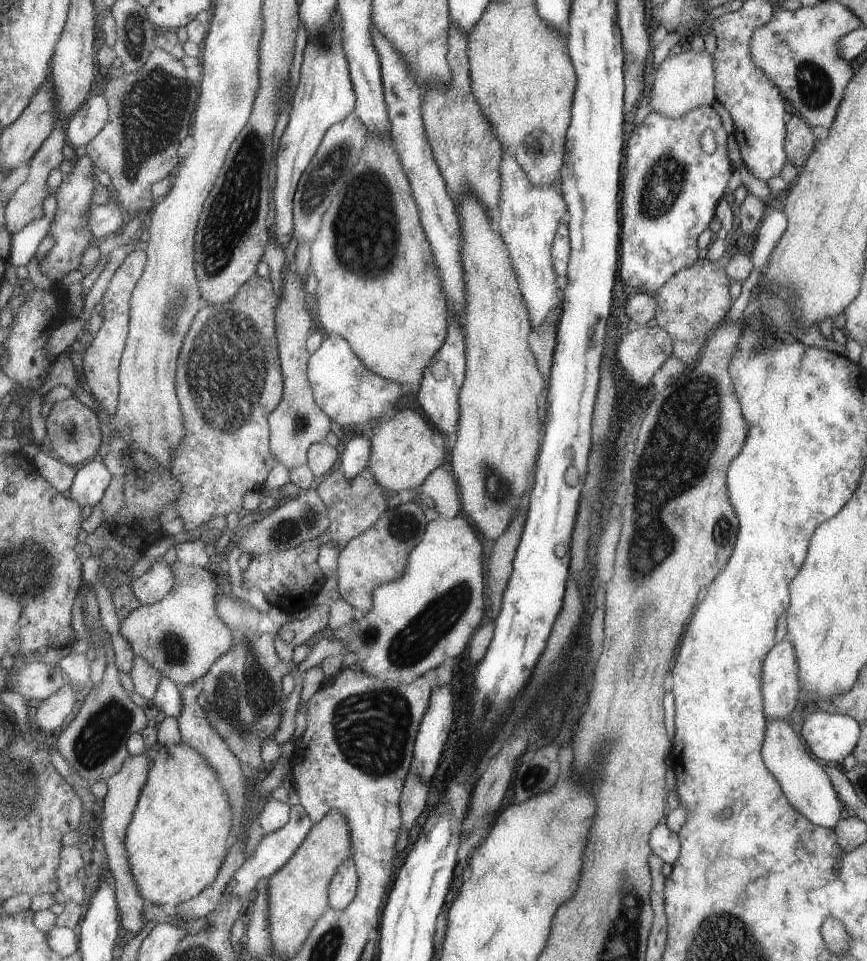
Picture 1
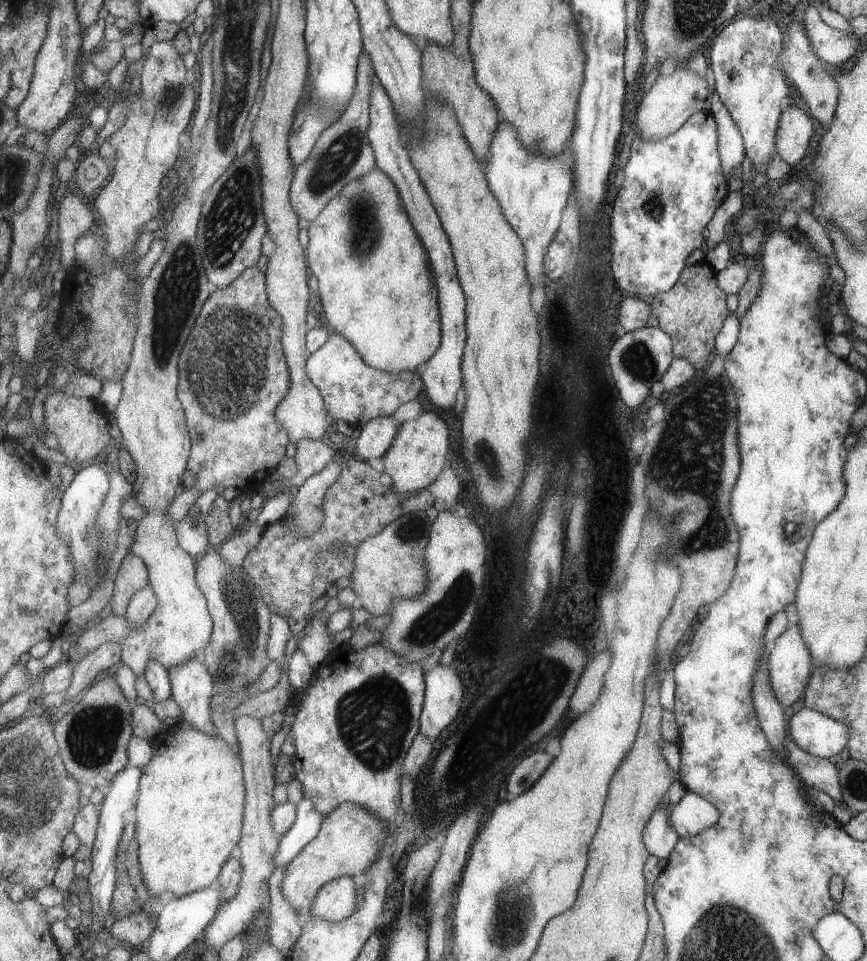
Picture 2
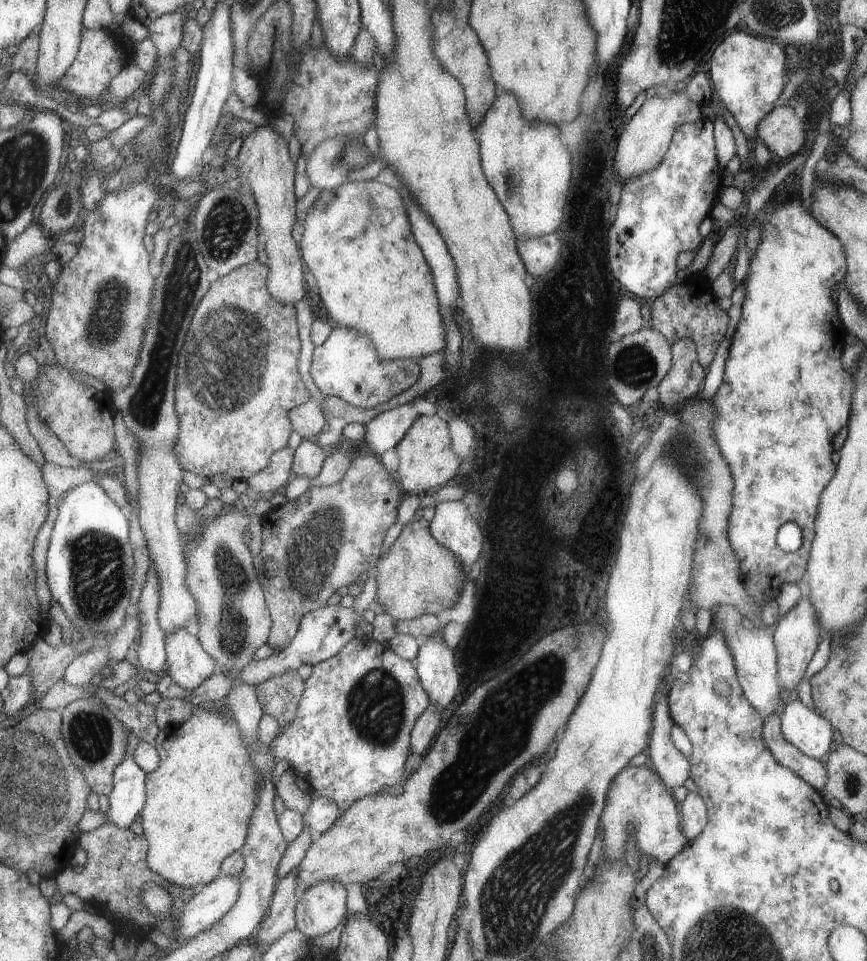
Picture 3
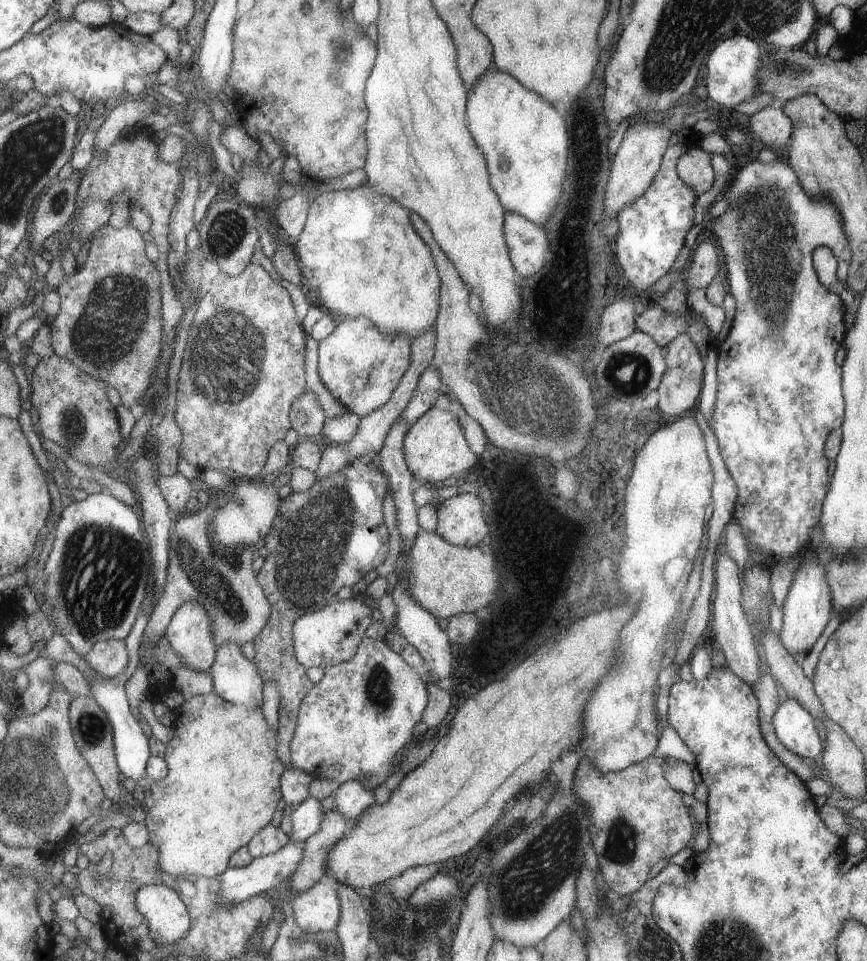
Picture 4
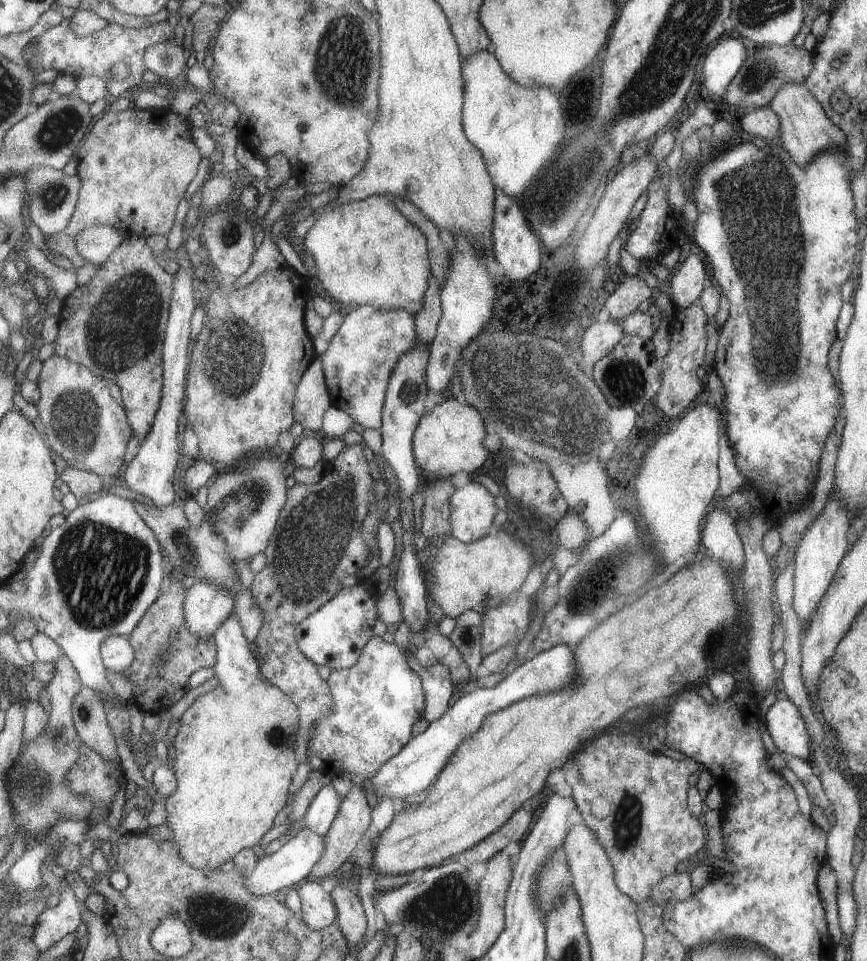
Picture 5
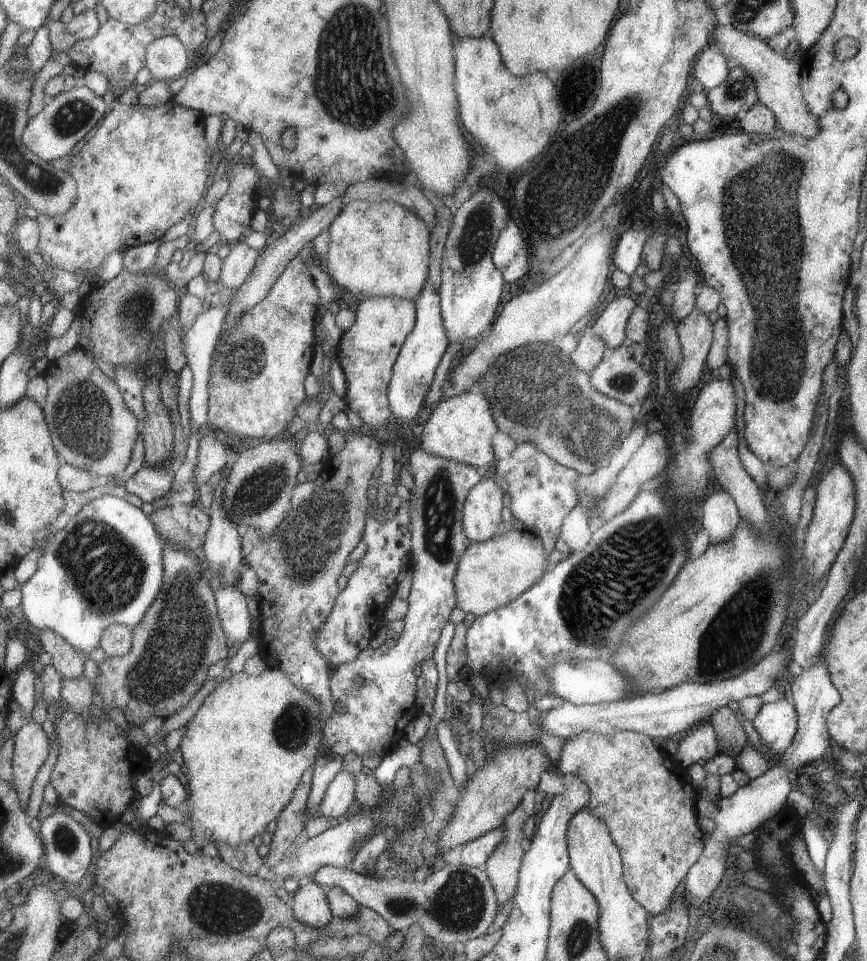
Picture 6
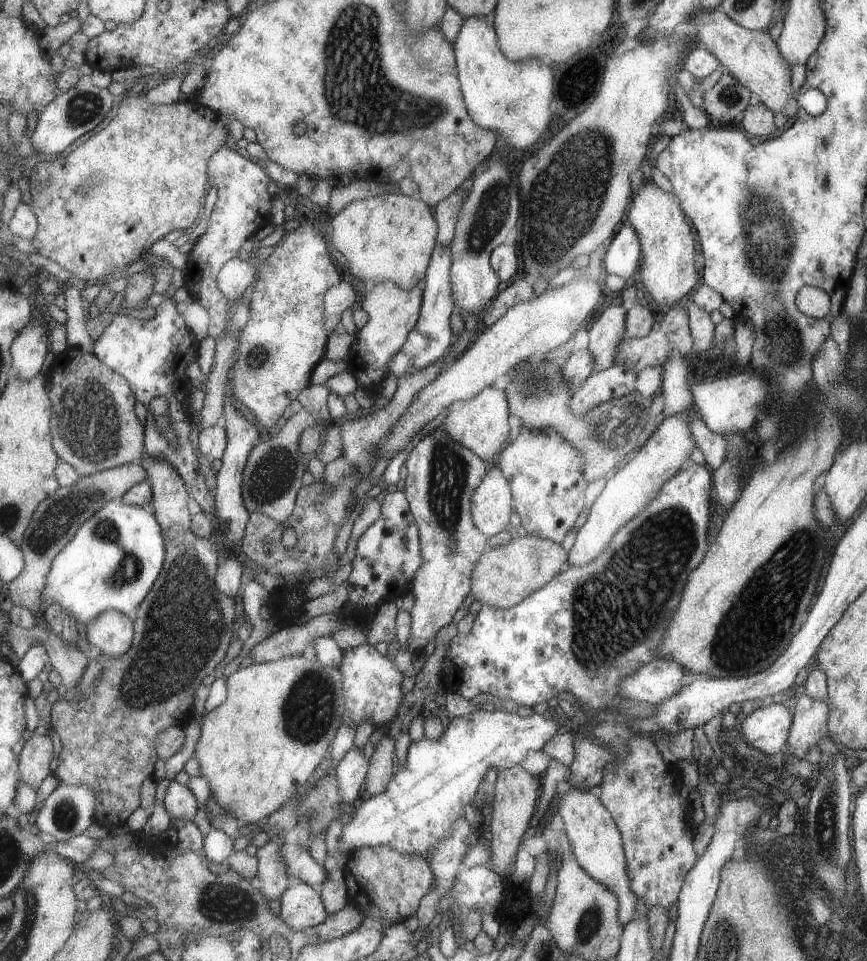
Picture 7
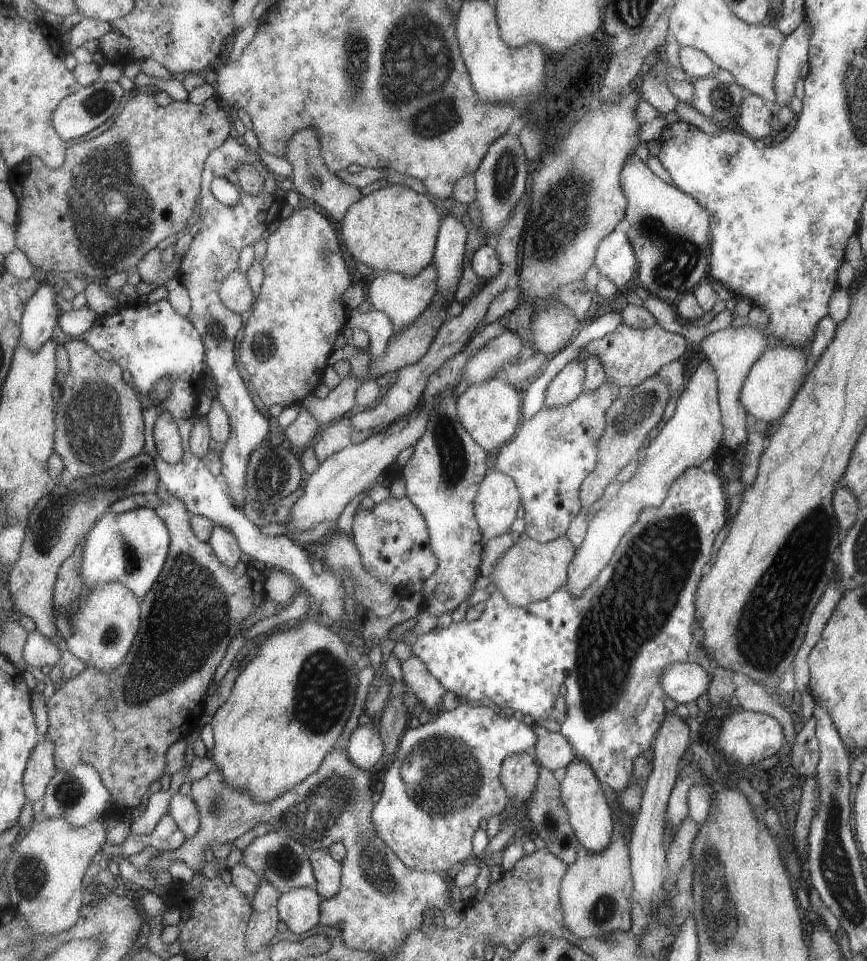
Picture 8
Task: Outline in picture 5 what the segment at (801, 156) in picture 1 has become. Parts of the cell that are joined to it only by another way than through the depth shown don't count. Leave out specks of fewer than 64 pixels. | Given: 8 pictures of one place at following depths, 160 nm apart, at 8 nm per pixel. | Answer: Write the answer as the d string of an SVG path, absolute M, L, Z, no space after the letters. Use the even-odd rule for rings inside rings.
M768 105L757 109L751 107L741 118L741 130L754 137L760 136L766 143L780 136L780 128L779 116Z

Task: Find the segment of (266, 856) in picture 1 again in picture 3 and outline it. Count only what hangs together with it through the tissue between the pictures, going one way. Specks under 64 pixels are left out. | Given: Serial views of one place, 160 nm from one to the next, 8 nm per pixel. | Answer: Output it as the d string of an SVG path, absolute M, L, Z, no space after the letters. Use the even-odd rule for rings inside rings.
M329 797L315 798L304 815L306 826L313 839L326 833L345 811Z

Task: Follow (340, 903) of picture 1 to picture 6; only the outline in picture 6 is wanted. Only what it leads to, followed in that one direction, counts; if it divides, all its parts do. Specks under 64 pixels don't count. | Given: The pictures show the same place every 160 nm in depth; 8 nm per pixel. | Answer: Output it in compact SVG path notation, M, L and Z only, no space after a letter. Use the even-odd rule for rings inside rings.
M309 882L298 889L291 897L295 917L313 928L322 928L331 923L334 915L331 911L328 892L319 882Z

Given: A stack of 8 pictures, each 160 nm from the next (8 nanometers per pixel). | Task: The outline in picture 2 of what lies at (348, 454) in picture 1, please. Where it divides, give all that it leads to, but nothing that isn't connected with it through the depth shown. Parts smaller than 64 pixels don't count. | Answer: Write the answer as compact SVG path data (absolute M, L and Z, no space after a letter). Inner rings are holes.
M391 416L377 417L369 421L361 429L357 440L354 456L361 459L383 458L389 447L394 443L398 430L403 423Z

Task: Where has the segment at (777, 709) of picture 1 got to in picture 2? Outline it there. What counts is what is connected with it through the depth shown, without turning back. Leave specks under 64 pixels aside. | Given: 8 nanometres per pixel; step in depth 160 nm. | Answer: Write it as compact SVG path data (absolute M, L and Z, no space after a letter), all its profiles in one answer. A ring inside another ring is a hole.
M797 624L789 626L774 639L766 656L766 669L773 694L783 708L795 702L806 690L806 684L813 667L810 650L804 643Z

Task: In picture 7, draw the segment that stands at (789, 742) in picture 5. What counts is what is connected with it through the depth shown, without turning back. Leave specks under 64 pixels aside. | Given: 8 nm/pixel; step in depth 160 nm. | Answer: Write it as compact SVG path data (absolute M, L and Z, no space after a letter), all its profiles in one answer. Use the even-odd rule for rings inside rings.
M781 703L755 709L740 723L741 740L765 754L783 751L789 738L791 716Z

